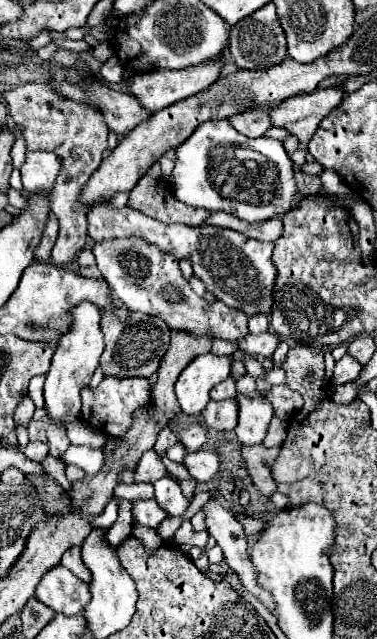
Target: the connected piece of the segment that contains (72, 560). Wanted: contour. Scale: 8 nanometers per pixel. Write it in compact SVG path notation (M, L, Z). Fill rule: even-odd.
M70 547L64 555L62 555L62 563L66 569L70 569L78 579L82 579L84 583L92 581L92 573L84 567L82 555L80 555L80 547Z

